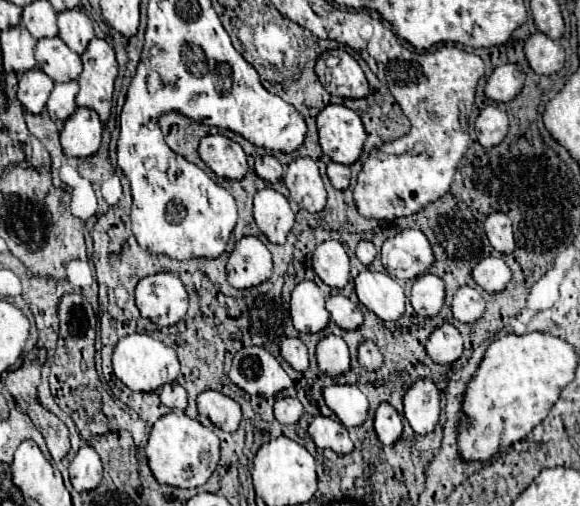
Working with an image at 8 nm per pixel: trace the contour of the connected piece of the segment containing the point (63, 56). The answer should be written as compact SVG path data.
M59 37L39 39L35 49L37 67L55 83L75 81L81 73L81 57L73 53Z

